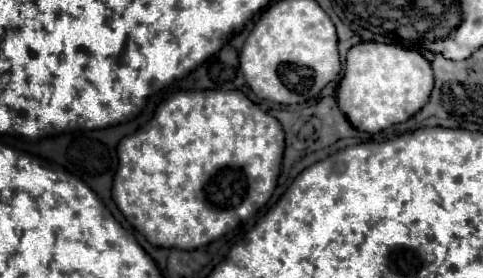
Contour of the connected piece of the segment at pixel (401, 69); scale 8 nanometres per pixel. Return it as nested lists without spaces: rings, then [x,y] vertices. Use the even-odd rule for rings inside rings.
[[[359,43],[349,49],[347,63],[345,63],[345,75],[337,89],[337,105],[347,115],[347,119],[365,133],[379,133],[387,129],[389,125],[403,123],[409,117],[413,117],[429,99],[433,89],[433,70],[429,61],[419,53],[411,49],[403,49],[399,45],[387,45],[387,43]]]

